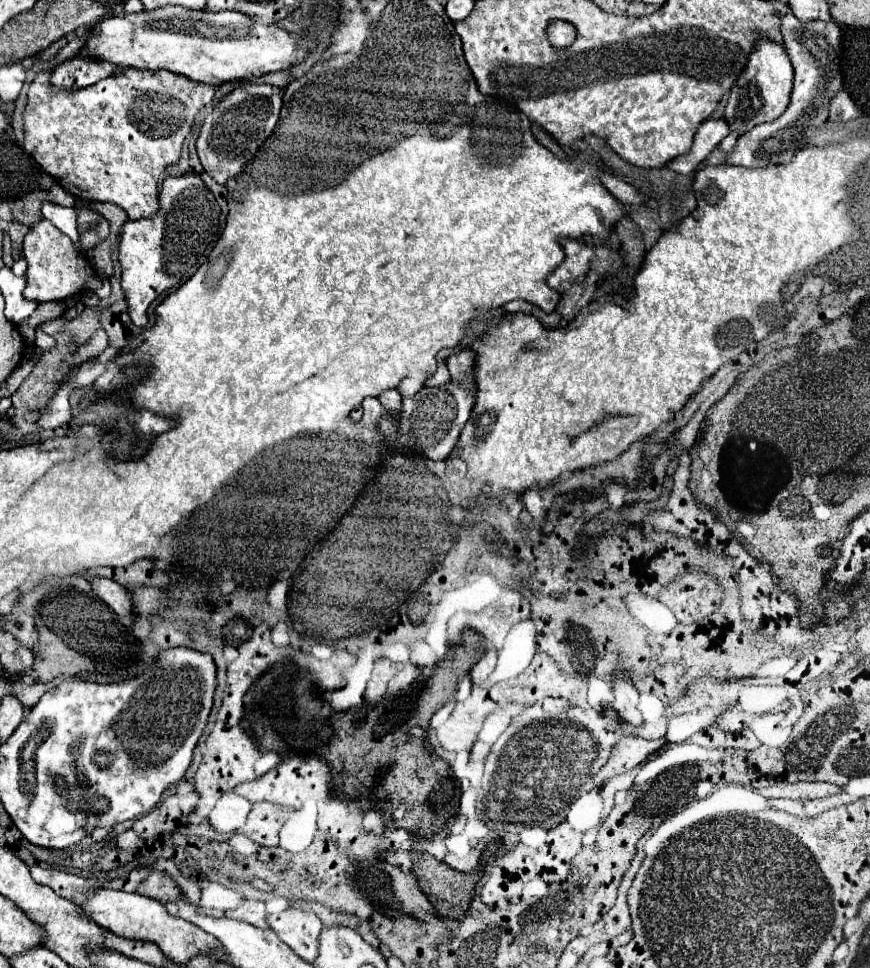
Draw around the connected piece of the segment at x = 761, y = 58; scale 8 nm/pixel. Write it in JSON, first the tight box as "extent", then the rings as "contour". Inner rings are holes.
{"extent":[724,40,794,134],"contour":[[[760,40],[760,46],[748,58],[748,64],[736,84],[730,90],[730,100],[724,110],[724,120],[728,122],[730,130],[736,134],[746,134],[758,124],[776,120],[790,102],[794,70],[784,46],[778,46],[772,40]]]}

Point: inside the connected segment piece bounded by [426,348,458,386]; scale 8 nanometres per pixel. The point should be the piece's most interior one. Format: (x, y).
(442, 376)

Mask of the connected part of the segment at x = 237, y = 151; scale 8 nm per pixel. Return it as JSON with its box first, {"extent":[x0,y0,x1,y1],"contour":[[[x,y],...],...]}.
{"extent":[196,82,282,184],"contour":[[[248,82],[232,90],[224,100],[220,100],[210,118],[206,118],[202,124],[196,148],[204,170],[218,184],[226,184],[226,180],[234,178],[242,166],[254,158],[260,144],[272,134],[280,116],[280,108],[282,90],[276,86]]]}

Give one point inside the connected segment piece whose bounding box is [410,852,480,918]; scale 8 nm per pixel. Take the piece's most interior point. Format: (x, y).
(450, 891)

